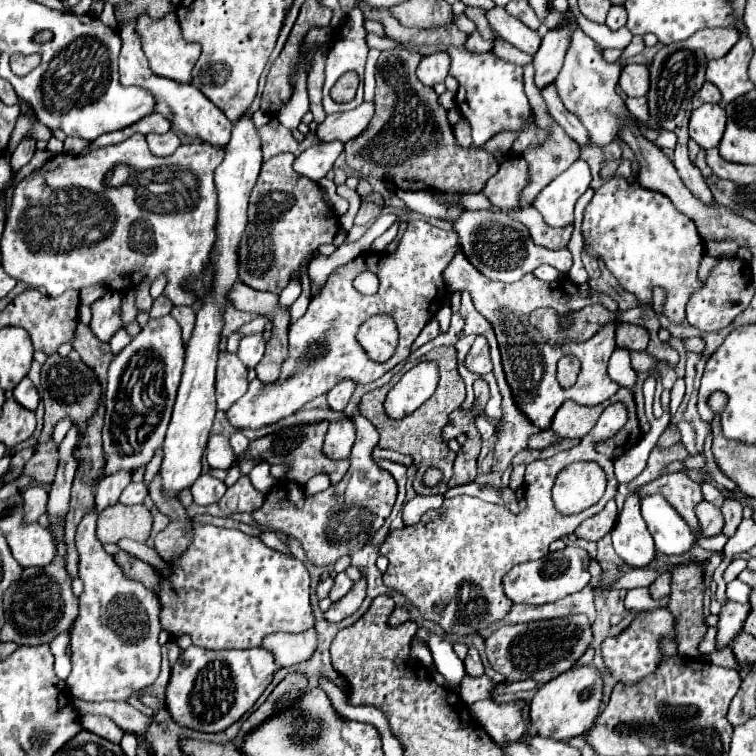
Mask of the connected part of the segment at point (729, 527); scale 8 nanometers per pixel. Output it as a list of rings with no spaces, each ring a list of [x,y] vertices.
[[[726,498],[724,506],[722,506],[722,514],[724,514],[724,536],[732,538],[738,524],[742,522],[742,504],[738,500],[730,500]]]

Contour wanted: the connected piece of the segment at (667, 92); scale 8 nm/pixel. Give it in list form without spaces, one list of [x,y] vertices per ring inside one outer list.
[[[702,28],[700,32],[692,34],[684,42],[676,42],[676,44],[668,44],[660,48],[654,54],[652,64],[650,64],[650,90],[646,94],[648,108],[650,108],[650,120],[654,120],[660,128],[676,134],[678,142],[674,148],[674,166],[680,178],[684,180],[684,184],[692,190],[692,194],[698,196],[706,204],[714,202],[712,192],[706,186],[700,170],[688,158],[688,120],[692,114],[690,102],[692,102],[692,96],[698,92],[698,88],[706,82],[704,78],[706,64],[714,58],[722,58],[724,54],[728,54],[728,50],[738,42],[738,38],[740,34],[736,34],[734,28],[714,28],[714,30]]]

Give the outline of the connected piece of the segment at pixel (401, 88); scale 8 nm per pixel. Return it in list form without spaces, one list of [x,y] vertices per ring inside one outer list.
[[[402,48],[380,54],[376,62],[376,112],[372,124],[356,140],[344,144],[346,164],[362,176],[392,178],[386,182],[402,190],[426,190],[422,186],[404,188],[404,184],[428,184],[430,190],[450,194],[482,192],[486,180],[498,170],[498,162],[492,154],[480,154],[476,146],[462,148],[456,144],[446,110],[438,104],[438,94],[416,78],[418,60],[418,54]]]

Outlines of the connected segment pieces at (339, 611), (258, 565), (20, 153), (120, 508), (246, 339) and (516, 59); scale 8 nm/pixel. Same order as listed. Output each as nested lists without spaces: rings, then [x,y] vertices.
[[[362,578],[360,582],[354,584],[352,592],[348,592],[342,600],[334,602],[334,604],[324,612],[326,620],[328,620],[328,622],[340,622],[340,620],[344,620],[346,616],[354,614],[354,612],[360,608],[364,596],[366,596],[366,580]]]
[[[192,522],[192,542],[180,558],[170,562],[168,574],[160,574],[160,582],[154,592],[160,600],[162,630],[166,630],[174,640],[188,634],[194,646],[208,650],[256,648],[270,634],[300,634],[314,626],[314,612],[310,606],[310,574],[306,566],[294,556],[268,548],[260,538],[212,524]]]
[[[24,138],[18,148],[12,152],[12,158],[10,158],[10,166],[12,166],[12,172],[16,174],[24,164],[30,162],[30,158],[34,156],[36,152],[36,140],[32,138]]]
[[[114,504],[98,514],[96,536],[102,544],[118,542],[122,538],[132,538],[136,542],[146,542],[152,530],[152,514],[144,504],[126,506]]]
[[[246,334],[242,336],[238,346],[238,358],[244,362],[246,368],[256,368],[256,364],[264,356],[264,348],[266,348],[266,342],[262,334]]]
[[[496,40],[496,46],[494,46],[494,54],[498,54],[498,58],[506,60],[506,62],[514,62],[518,66],[524,66],[528,62],[532,62],[532,56],[516,50],[512,44],[504,42],[504,40]]]

